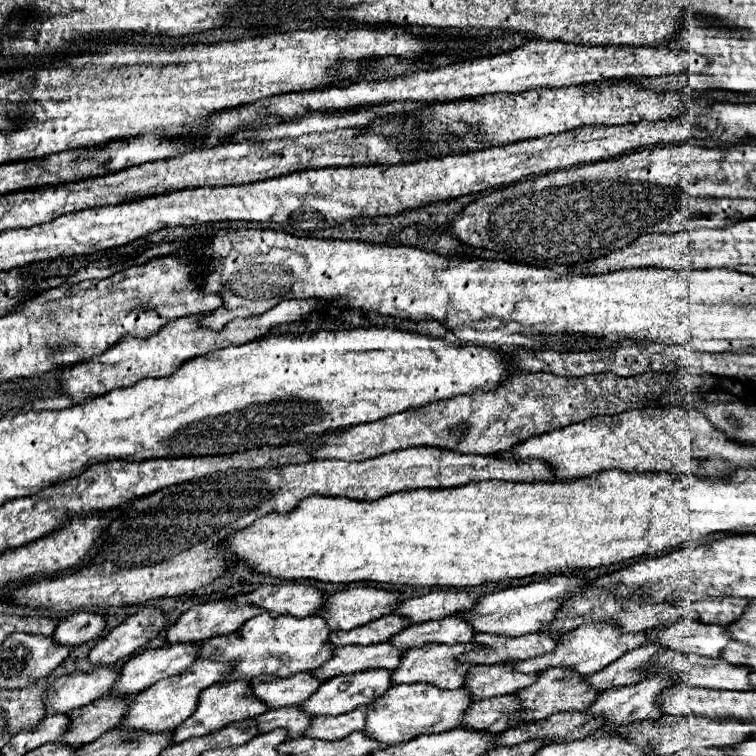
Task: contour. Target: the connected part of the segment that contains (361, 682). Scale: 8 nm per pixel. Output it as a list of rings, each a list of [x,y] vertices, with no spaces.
[[[372,668],[366,672],[358,672],[358,674],[348,674],[348,676],[334,676],[328,682],[324,682],[320,686],[320,690],[316,690],[314,696],[310,696],[302,708],[306,708],[306,712],[314,712],[316,716],[320,714],[346,714],[356,706],[370,706],[372,702],[376,702],[388,688],[392,688],[392,670],[386,668]]]

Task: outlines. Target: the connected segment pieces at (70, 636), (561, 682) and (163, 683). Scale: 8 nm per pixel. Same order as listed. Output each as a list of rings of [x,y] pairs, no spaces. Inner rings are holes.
[[[74,612],[58,624],[58,628],[54,632],[54,640],[58,640],[60,644],[78,646],[78,644],[84,644],[90,640],[98,640],[98,636],[102,636],[104,630],[106,630],[104,614]]]
[[[548,668],[546,672],[540,674],[536,684],[524,688],[522,692],[516,692],[522,700],[522,708],[526,710],[526,716],[520,716],[516,724],[522,722],[532,722],[532,720],[542,720],[548,718],[554,712],[564,712],[564,710],[588,710],[592,702],[598,698],[600,690],[590,686],[586,678],[582,678],[578,672],[572,672],[570,668]]]
[[[198,658],[188,670],[182,674],[176,674],[172,678],[160,680],[158,684],[150,686],[130,702],[130,710],[126,718],[120,722],[122,728],[126,730],[146,730],[146,732],[164,732],[164,730],[174,730],[182,720],[194,714],[194,708],[198,706],[198,696],[202,690],[206,690],[210,684],[220,682],[230,672],[230,664],[226,662],[214,662],[214,660],[204,660]]]

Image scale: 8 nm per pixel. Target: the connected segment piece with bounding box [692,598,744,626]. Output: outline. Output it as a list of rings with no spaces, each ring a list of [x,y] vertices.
[[[708,598],[694,602],[692,608],[700,614],[702,622],[722,624],[722,626],[728,626],[728,624],[736,622],[744,614],[742,606],[708,606]]]

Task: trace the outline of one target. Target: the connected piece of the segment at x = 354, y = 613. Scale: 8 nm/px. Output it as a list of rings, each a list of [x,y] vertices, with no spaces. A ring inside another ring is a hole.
[[[356,586],[332,594],[330,604],[318,612],[332,624],[332,630],[352,630],[382,616],[388,616],[406,600],[400,590],[382,590],[370,586]]]

